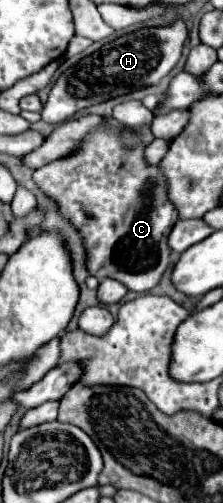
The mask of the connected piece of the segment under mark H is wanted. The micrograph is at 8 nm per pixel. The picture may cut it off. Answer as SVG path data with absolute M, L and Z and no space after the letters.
M174 20L168 26L140 28L104 44L100 50L82 58L58 76L56 84L50 90L48 102L44 104L42 120L60 124L82 108L106 102L114 96L122 96L150 84L158 84L180 60L186 36L188 30L184 20Z

